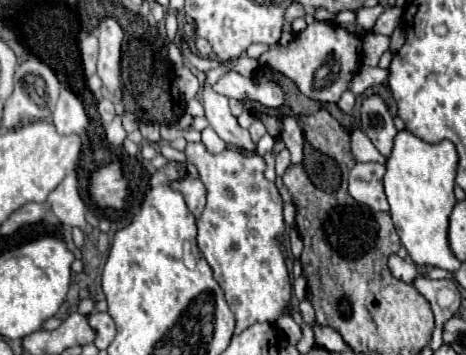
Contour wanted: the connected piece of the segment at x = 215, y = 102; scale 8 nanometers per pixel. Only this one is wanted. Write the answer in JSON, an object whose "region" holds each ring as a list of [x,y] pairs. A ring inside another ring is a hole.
{"region":[[[224,65],[210,69],[206,73],[206,87],[204,87],[204,109],[206,109],[206,119],[210,127],[220,135],[220,139],[234,149],[246,151],[246,153],[256,153],[256,143],[252,141],[248,129],[242,129],[236,121],[236,117],[228,109],[228,99],[224,95],[218,95],[212,91],[212,83],[216,83],[228,69]]]}

